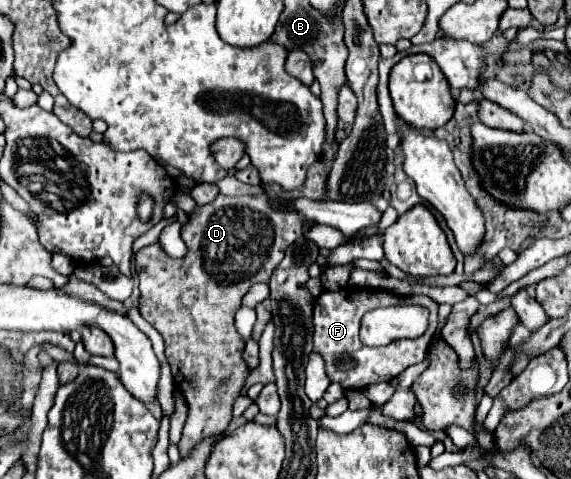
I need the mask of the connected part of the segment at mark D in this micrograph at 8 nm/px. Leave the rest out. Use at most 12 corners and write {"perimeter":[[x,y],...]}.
{"perimeter":[[220,194],[188,248],[138,252],[140,314],[188,404],[224,432],[250,374],[234,314],[302,238],[296,212]]}

